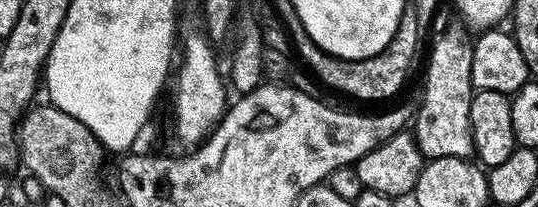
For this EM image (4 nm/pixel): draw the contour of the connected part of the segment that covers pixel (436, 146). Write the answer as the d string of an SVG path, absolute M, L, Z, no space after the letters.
M456 26L447 28L433 43L433 52L429 55L429 68L425 71L425 92L421 95L421 104L418 105L417 111L415 107L415 118L411 123L411 134L416 139L417 147L426 160L439 157L469 159L474 154L471 137L471 101L475 94L471 81L473 39L464 26Z

